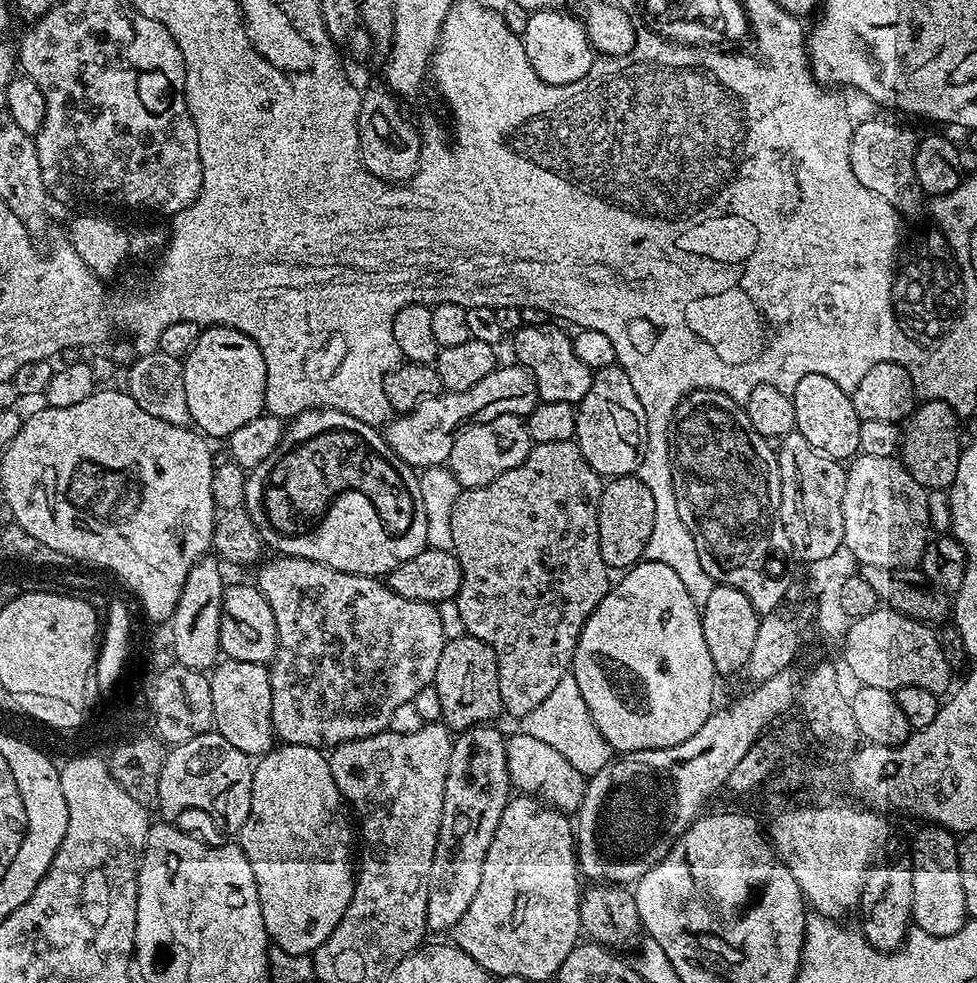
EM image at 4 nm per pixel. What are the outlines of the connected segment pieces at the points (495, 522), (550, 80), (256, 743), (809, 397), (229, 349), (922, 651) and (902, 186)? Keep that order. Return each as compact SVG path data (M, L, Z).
M571 439L566 442L533 444L528 457L514 466L514 470L498 474L498 478L494 478L494 482L486 486L461 490L458 502L454 502L454 510L450 514L450 535L454 538L452 551L455 552L462 570L462 586L455 598L458 614L462 614L465 633L486 642L486 646L494 650L498 662L498 694L502 694L502 709L513 718L530 714L530 710L536 709L553 692L554 686L558 686L558 682L569 675L582 630L590 614L594 614L598 602L602 602L602 598L608 593L610 569L606 562L602 562L602 550L598 542L598 506L604 486L605 481L592 469L590 462L586 462L575 439Z
M549 10L533 12L527 17L522 31L526 58L534 66L534 74L547 84L569 84L578 82L590 70L594 59L594 49L588 40L584 25L571 11Z
M221 659L210 672L210 698L214 698L214 728L230 746L242 750L250 758L259 758L271 752L274 747L272 731L272 691L270 690L269 669L263 664L254 662L238 662Z
M806 374L790 395L794 402L796 431L810 442L810 446L814 446L814 450L841 462L851 461L859 453L860 419L858 414L854 414L851 395L844 392L838 382L830 382L826 374Z
M205 327L182 363L186 378L186 406L190 406L192 424L205 437L227 438L238 430L238 426L246 426L246 422L265 411L266 362L262 350L258 350L246 334L233 328Z
M878 607L870 614L855 617L848 631L843 634L844 664L852 671L853 678L857 680L855 683L860 686L887 688L892 685L917 684L922 686L922 690L947 693L954 670L942 654L939 635L931 630L921 620L903 616L889 607Z
M864 120L852 129L850 166L854 170L854 178L858 178L866 190L874 190L874 194L886 198L886 202L890 202L890 206L894 206L905 217L914 215L922 201L914 174L917 143L918 136L910 129L900 124L891 124L888 120Z

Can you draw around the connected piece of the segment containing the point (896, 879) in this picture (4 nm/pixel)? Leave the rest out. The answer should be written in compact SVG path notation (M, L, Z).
M884 863L873 864L866 874L858 905L861 920L858 928L870 942L870 946L874 946L880 952L894 952L908 935L914 902L914 878L907 863Z

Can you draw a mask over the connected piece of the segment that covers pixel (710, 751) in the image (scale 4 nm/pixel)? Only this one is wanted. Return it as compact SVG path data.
M788 669L774 674L728 706L717 707L709 713L701 729L685 742L678 742L678 746L626 752L608 764L599 765L593 771L596 773L587 777L584 800L574 816L576 863L581 877L588 879L589 876L589 881L617 886L632 886L637 880L645 879L680 835L705 811L704 803L710 796L725 787L734 767L770 728L769 724L795 705L800 680L794 673L793 669Z

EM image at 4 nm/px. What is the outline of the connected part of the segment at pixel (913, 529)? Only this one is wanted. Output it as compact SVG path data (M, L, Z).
M857 455L847 465L846 494L842 494L844 544L850 548L858 564L886 568L910 568L919 565L924 547L930 539L928 492L908 473L896 456L870 458Z

